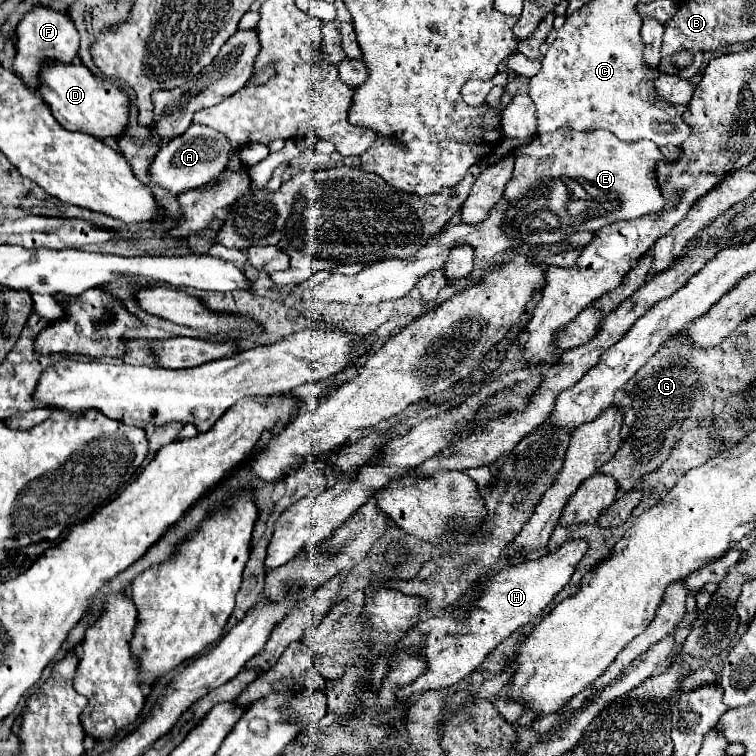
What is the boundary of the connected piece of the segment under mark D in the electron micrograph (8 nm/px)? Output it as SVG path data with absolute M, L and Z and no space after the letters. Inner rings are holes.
M44 60L38 72L40 72L38 74L38 92L44 98L44 102L50 106L54 118L66 130L86 132L100 140L116 138L124 132L126 122L128 122L130 102L128 102L128 96L116 84L96 78L90 72L90 68L78 60L74 60L70 64Z

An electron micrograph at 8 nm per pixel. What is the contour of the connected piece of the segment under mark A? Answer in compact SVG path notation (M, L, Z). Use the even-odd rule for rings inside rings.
M192 124L182 136L166 142L152 162L154 166L148 170L150 180L154 180L156 186L162 186L170 194L182 194L204 186L212 174L220 174L224 162L228 162L228 140L220 132L208 130L208 126Z

